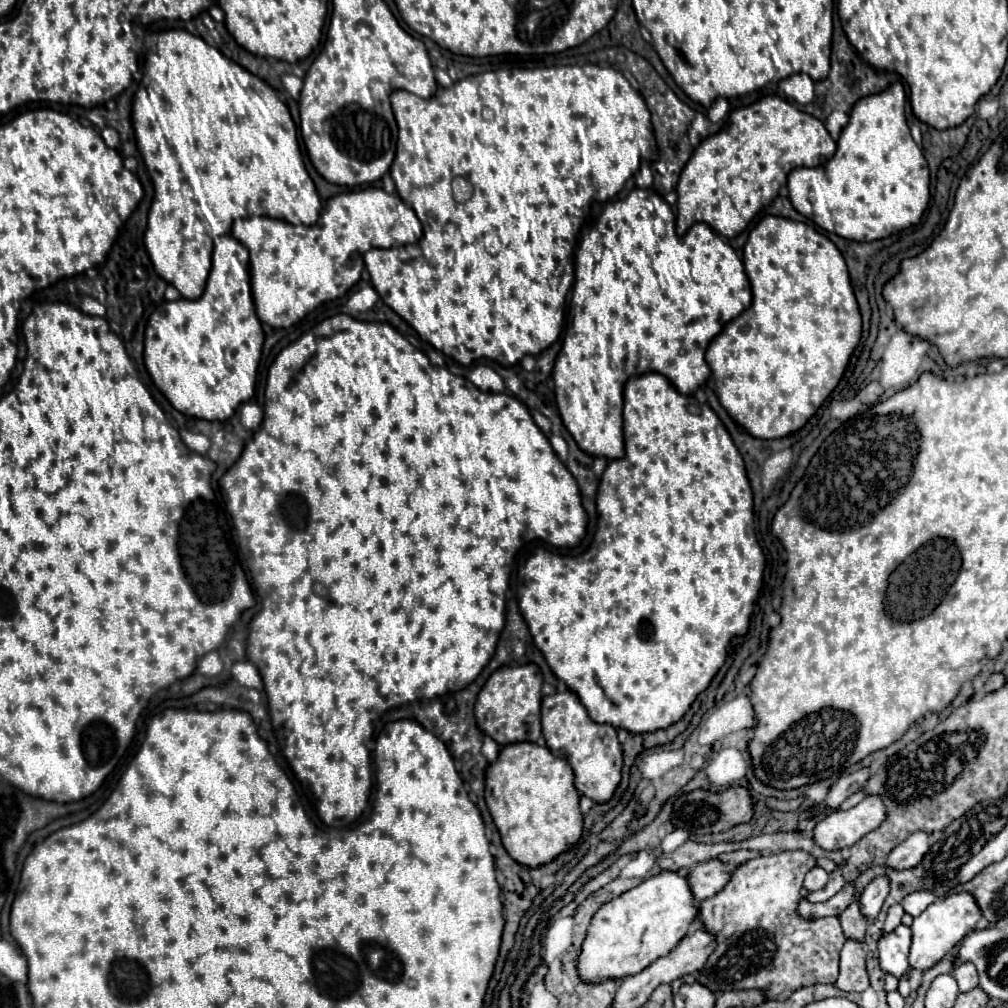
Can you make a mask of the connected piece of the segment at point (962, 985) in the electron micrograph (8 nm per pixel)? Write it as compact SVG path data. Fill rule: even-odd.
M962 962L958 968L954 968L952 976L956 978L960 992L968 992L978 986L978 972L972 962Z

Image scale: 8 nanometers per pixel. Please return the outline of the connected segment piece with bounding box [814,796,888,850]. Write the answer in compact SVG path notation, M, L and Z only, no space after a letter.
M878 796L864 798L850 810L836 810L814 828L814 840L824 850L842 850L852 846L870 830L886 820L886 804Z

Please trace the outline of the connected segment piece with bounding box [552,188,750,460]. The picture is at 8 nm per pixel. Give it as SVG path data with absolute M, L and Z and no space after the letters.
M634 188L624 200L612 200L612 202L606 202L602 206L596 204L594 212L596 212L596 220L592 220L592 224L582 230L580 242L578 242L578 248L576 248L576 284L574 284L574 290L572 290L572 302L570 302L570 310L568 310L568 326L566 326L566 332L564 332L562 350L556 358L552 376L554 376L558 412L562 416L562 422L566 426L566 430L576 440L578 448L582 452L586 452L588 456L596 456L596 458L602 456L606 460L614 460L614 458L624 458L624 434L622 434L622 390L624 390L624 384L632 376L642 376L646 372L660 372L662 376L666 376L670 380L670 384L680 394L692 396L710 378L710 368L706 366L706 358L704 358L706 346L722 332L722 326L726 322L730 322L746 306L750 306L750 280L746 278L742 260L736 256L732 246L724 238L716 236L716 232L712 232L706 224L698 222L690 228L690 246L688 246L684 242L684 238L676 234L672 207L668 206L652 190Z

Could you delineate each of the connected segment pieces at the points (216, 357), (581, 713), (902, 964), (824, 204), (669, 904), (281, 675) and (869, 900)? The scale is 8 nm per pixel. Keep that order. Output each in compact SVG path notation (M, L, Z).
M226 234L214 240L212 270L204 294L198 300L180 298L174 302L164 302L150 316L144 338L144 362L156 388L178 412L202 420L224 422L236 412L242 400L250 400L254 396L254 382L262 356L262 344L264 332L256 316L250 290L250 256L246 246Z
M558 692L542 700L542 734L550 752L564 758L574 770L574 784L580 794L598 804L604 804L614 796L622 780L622 748L616 730L610 724L592 722L574 692Z
M898 926L892 934L882 934L878 940L878 952L880 952L880 968L898 980L906 978L910 970L908 954L910 954L910 942L912 934L906 926Z
M894 84L880 94L862 98L850 112L850 122L838 138L836 154L824 166L796 168L788 174L792 206L818 228L854 242L882 240L918 224L930 202L930 172L922 150L912 140L905 117L906 102L902 84Z
M662 870L626 894L604 904L592 918L588 936L582 944L578 972L586 982L624 978L638 974L654 960L672 952L688 936L690 924L698 918L688 876Z
M346 314L326 318L276 356L268 372L264 422L246 444L240 460L222 476L220 490L234 528L246 546L244 560L256 596L260 598L264 594L262 610L250 622L246 658L262 674L270 718L280 742L284 742L282 752L286 760L298 780L308 784L316 796L322 796L326 808L322 812L330 812L332 808L330 826L336 828L350 826L368 806L372 768L370 748L366 744L372 742L372 712L390 710L422 698L430 700L472 684L496 652L504 628L504 594L510 578L510 572L504 570L514 568L518 550L534 540L542 540L554 548L574 548L586 536L588 524L576 480L558 460L548 438L534 424L520 400L508 394L486 394L447 368L432 366L428 356L416 350L390 324L358 322Z
M876 876L876 878L864 888L862 896L858 898L860 908L862 908L862 914L868 916L868 918L874 918L874 916L880 912L884 900L886 900L886 896L888 896L888 892L890 892L890 878L888 878L888 876Z

